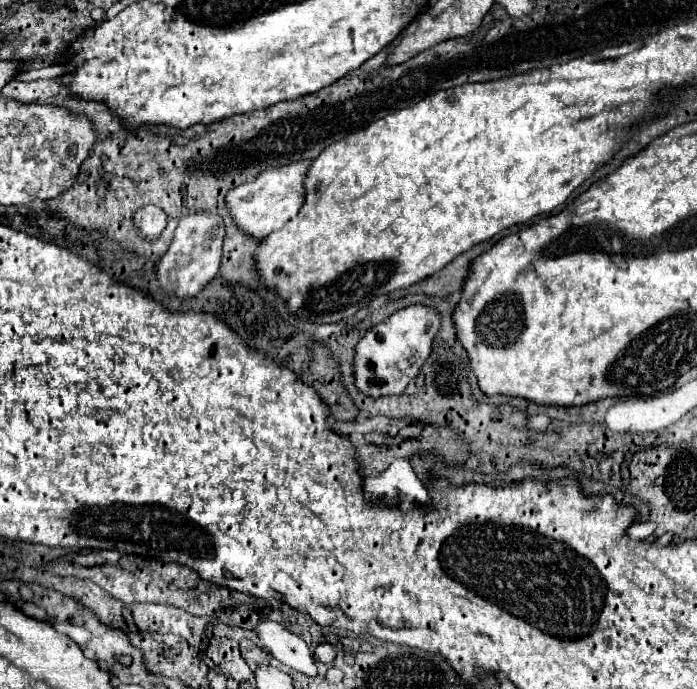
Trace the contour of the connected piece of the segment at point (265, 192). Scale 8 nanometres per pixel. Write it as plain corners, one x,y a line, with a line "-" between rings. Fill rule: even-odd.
300,161
280,169
266,169
254,181
230,189
226,195
226,209
238,229
256,241
262,241
266,235
280,231
286,221
298,213
300,203
304,203
304,173
308,165
310,161

